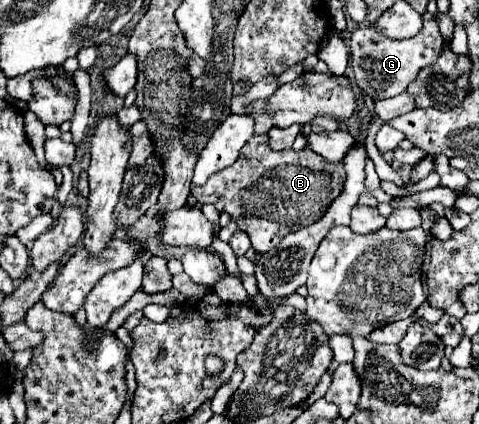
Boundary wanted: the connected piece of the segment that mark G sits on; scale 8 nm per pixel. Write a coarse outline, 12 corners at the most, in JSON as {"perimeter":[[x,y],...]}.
{"perimeter":[[438,24],[414,38],[374,26],[350,38],[356,84],[374,100],[398,96],[436,64]]}

